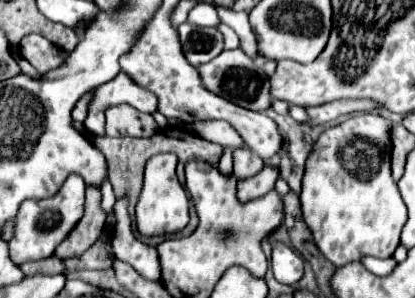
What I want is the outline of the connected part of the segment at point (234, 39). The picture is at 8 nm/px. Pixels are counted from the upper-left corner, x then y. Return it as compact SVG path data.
M219 25L219 29L221 29L221 33L225 33L225 49L237 49L237 47L241 47L241 41L239 41L237 33L231 27Z

